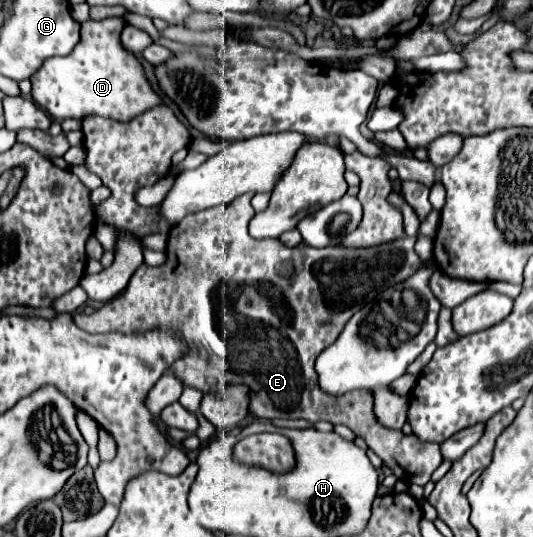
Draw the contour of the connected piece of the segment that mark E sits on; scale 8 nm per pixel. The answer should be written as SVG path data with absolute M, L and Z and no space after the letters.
M244 195L236 197L228 205L204 209L200 215L186 215L170 229L166 261L162 265L150 267L142 263L132 275L128 287L118 297L108 301L92 315L74 313L74 323L88 333L132 333L152 327L172 327L180 331L180 335L188 339L190 345L188 355L174 363L174 373L182 379L184 385L208 393L216 389L222 391L230 383L244 383L250 387L252 413L262 419L308 419L314 423L328 421L332 425L346 425L370 445L370 449L392 469L400 481L410 479L410 485L416 483L424 487L442 463L442 455L450 461L460 459L472 445L480 441L486 423L476 423L464 431L458 431L442 445L422 443L414 433L406 435L404 431L384 427L374 415L374 401L370 391L362 389L342 397L330 397L320 391L318 375L314 371L316 357L338 339L344 325L356 311L360 311L386 287L402 283L426 265L414 251L414 239L404 235L392 243L370 249L344 249L340 245L314 249L304 243L290 249L280 239L250 237L248 221L256 213L250 205L250 199L252 195Z

